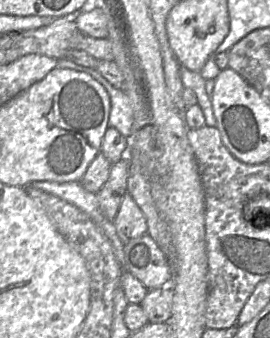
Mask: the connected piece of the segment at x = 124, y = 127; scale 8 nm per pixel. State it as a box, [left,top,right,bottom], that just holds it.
[56,58,133,137]

